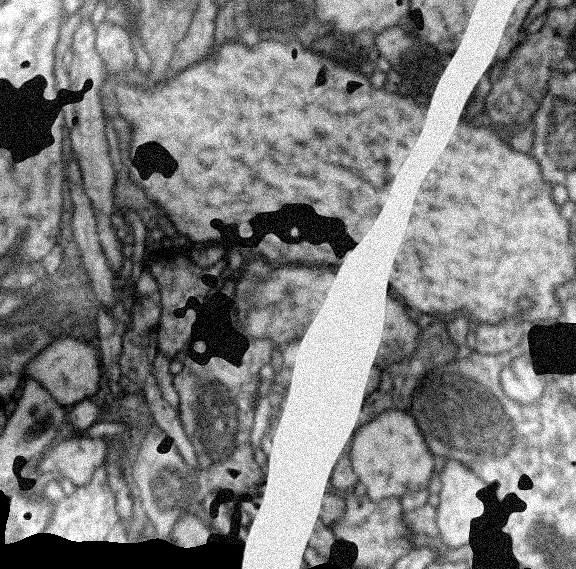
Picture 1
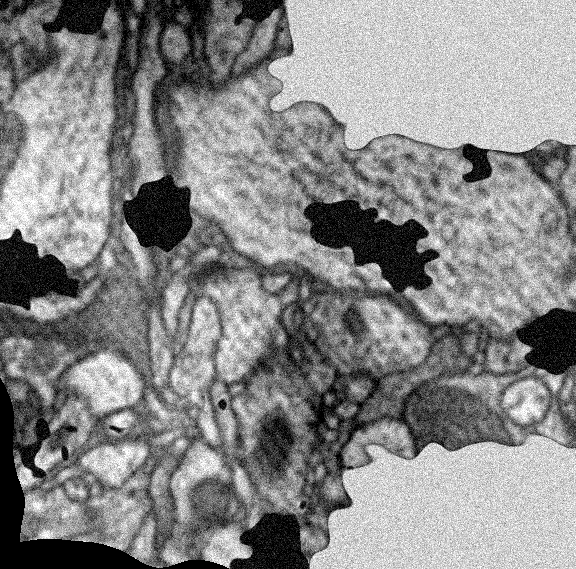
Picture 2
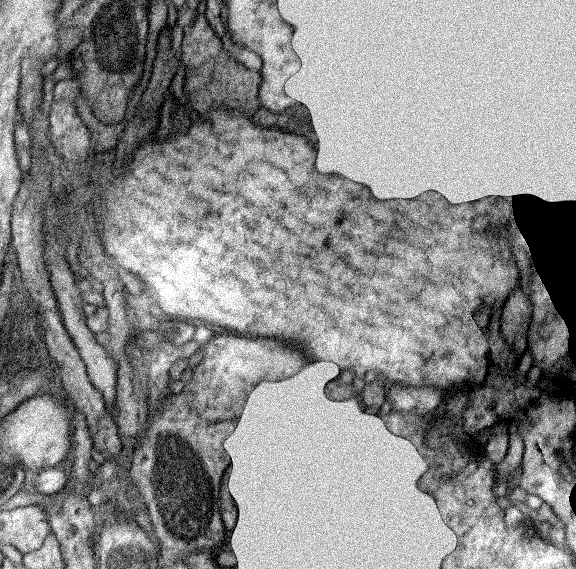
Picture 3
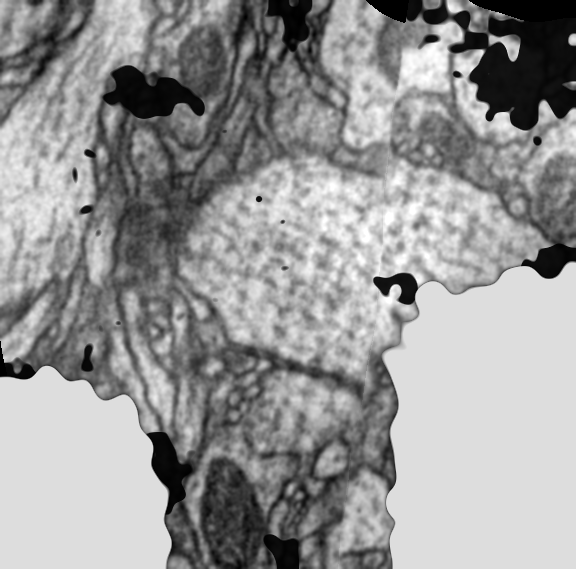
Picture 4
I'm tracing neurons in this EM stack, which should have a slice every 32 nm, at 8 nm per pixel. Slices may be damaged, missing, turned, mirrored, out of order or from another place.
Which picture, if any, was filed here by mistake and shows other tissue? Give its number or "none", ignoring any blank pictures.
none

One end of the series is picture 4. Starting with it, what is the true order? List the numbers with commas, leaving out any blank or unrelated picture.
4, 3, 1, 2

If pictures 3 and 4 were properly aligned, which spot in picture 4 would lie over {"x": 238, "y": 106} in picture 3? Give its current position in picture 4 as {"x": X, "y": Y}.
{"x": 319, "y": 142}

